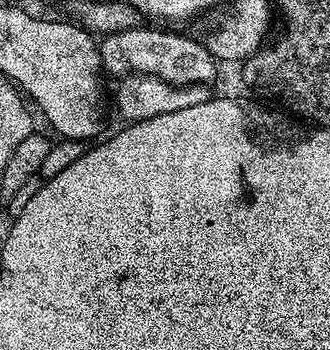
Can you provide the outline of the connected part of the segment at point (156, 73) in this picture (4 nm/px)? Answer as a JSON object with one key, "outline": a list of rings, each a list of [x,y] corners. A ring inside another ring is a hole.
{"outline":[[[138,25],[111,33],[100,40],[101,66],[116,77],[126,75],[150,75],[159,81],[167,81],[176,87],[196,83],[212,84],[217,75],[218,60],[214,59],[204,42],[199,43],[187,35],[175,35],[174,30],[160,31],[157,25]]]}

